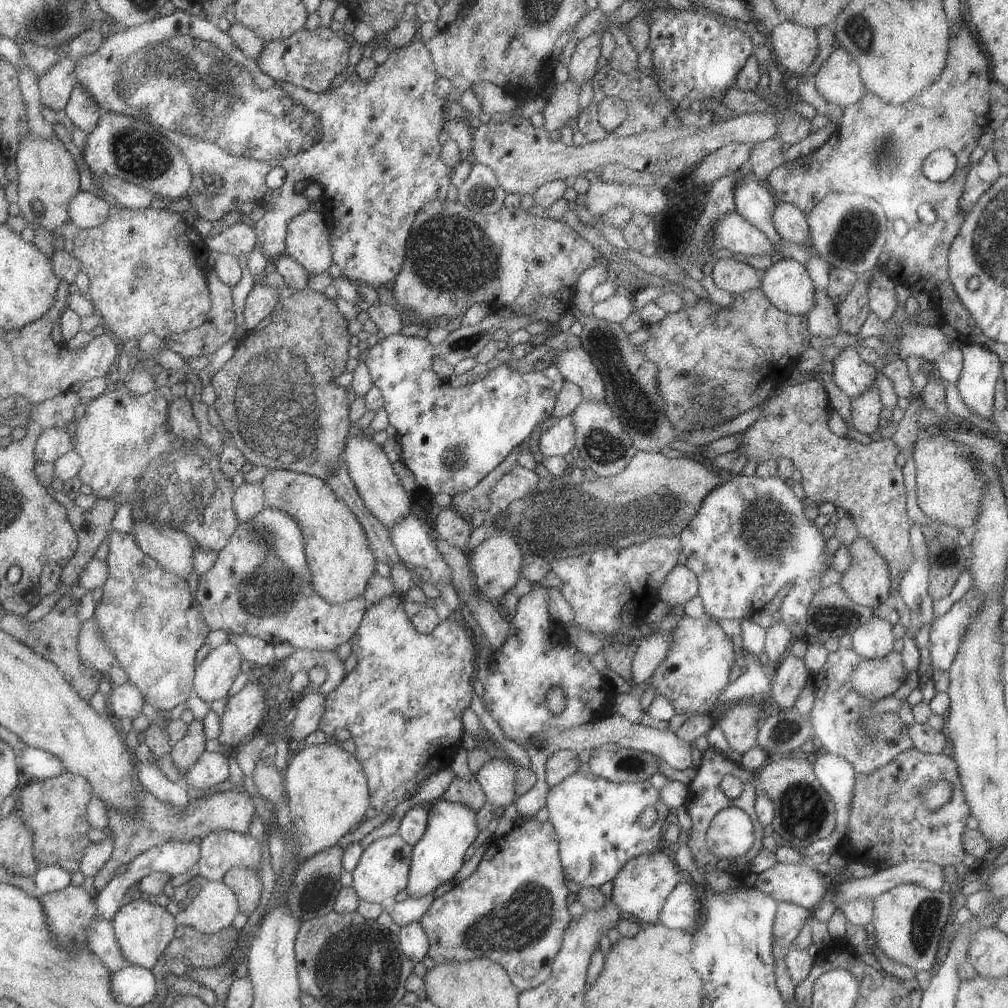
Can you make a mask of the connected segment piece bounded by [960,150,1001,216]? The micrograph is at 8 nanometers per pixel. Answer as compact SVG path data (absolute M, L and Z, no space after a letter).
M985 150L984 157L969 170L964 194L960 200L960 212L964 216L970 213L974 204L978 202L978 198L1001 177L994 155L993 150Z

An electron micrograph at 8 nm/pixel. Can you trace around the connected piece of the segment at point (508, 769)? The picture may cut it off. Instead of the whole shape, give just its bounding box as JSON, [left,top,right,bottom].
[476,758,520,808]

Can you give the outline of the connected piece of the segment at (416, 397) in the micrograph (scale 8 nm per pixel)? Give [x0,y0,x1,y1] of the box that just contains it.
[366,332,565,494]

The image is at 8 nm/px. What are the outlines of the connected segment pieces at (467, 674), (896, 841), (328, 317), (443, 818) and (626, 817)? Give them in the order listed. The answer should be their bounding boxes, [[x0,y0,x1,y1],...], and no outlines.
[[319,594,478,812],[842,747,972,868],[212,287,353,480],[406,798,480,898],[547,771,671,889]]

